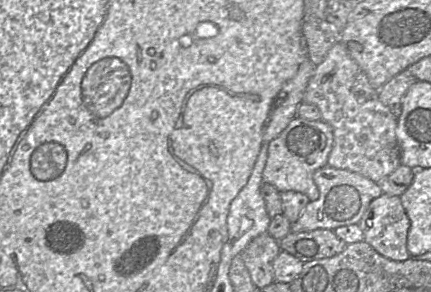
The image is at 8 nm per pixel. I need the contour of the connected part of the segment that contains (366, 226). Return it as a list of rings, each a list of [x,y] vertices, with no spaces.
[[[382,194],[374,199],[358,222],[368,243],[383,257],[394,261],[411,258],[407,249],[410,220],[399,196]]]

